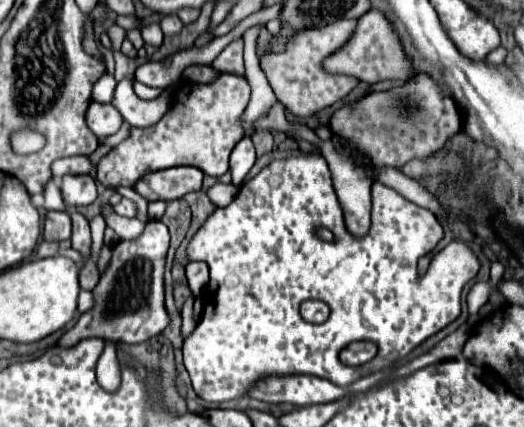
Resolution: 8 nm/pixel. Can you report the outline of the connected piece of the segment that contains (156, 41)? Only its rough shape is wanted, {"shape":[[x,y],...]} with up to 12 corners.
{"shape":[[157,22],[143,28],[147,44],[161,46],[163,32]]}

